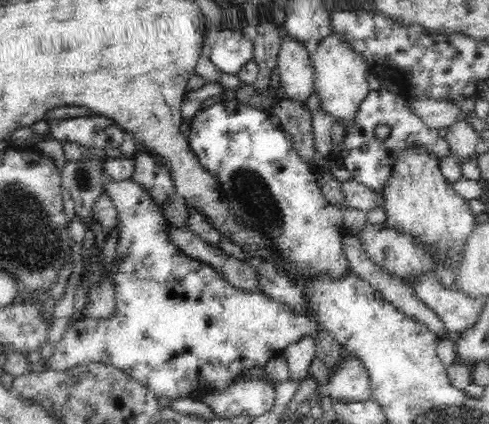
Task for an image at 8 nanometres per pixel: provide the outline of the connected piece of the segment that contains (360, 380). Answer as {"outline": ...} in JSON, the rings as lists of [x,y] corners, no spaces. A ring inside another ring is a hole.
{"outline":[[[351,355],[342,358],[336,368],[331,371],[330,382],[326,387],[318,387],[318,391],[308,399],[330,395],[342,403],[361,402],[371,399],[373,393],[367,371],[362,362]]]}

